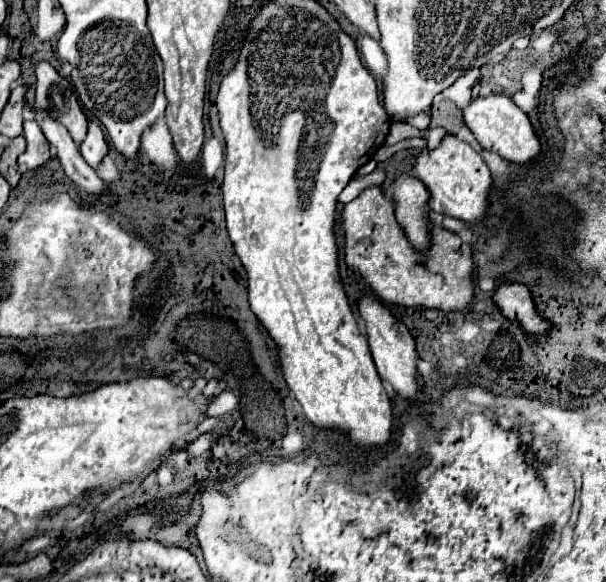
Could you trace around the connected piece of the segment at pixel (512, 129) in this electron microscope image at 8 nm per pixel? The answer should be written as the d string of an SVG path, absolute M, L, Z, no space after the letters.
M490 94L490 96L478 96L470 100L470 104L462 110L464 124L470 128L478 144L486 150L496 152L504 160L510 162L528 162L540 152L540 142L534 134L534 128L528 120L528 116L512 102L510 96L504 94Z

